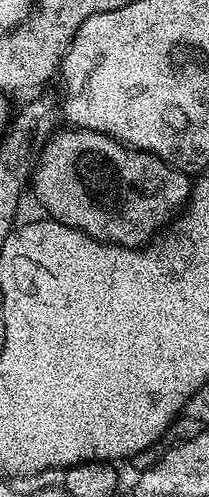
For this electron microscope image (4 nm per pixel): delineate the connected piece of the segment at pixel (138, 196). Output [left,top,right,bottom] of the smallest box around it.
[31,127,191,248]

